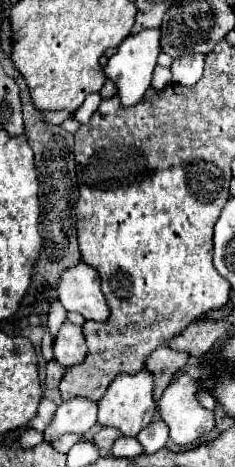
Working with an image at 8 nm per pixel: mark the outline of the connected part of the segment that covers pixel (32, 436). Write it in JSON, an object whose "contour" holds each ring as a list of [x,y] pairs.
{"contour":[[[27,429],[27,431],[19,437],[19,445],[21,445],[23,449],[31,449],[31,447],[35,447],[35,445],[39,445],[39,443],[43,441],[41,435],[43,435],[43,433],[39,433],[39,431],[35,431],[35,429]]]}

